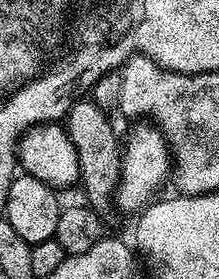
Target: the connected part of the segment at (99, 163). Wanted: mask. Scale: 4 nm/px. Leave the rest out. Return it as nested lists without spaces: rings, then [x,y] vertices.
[[[78,98],[64,117],[65,130],[72,138],[72,146],[76,146],[76,158],[80,162],[80,188],[86,191],[85,203],[99,214],[105,213],[105,208],[112,204],[122,172],[120,136],[118,140],[106,116],[109,116],[107,109],[94,103],[93,99]]]

